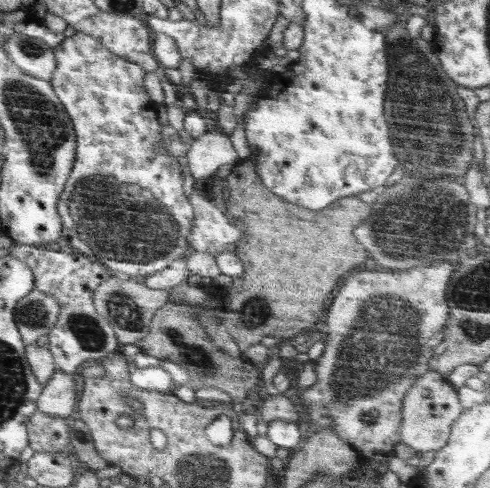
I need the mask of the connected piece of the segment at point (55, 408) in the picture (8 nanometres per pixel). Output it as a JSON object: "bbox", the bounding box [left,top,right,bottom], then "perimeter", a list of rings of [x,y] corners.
{"bbox":[39,369,77,417],"perimeter":[[[55,369],[40,395],[39,410],[53,416],[69,417],[77,402],[75,394],[77,390],[71,376],[65,376],[63,370]]]}

